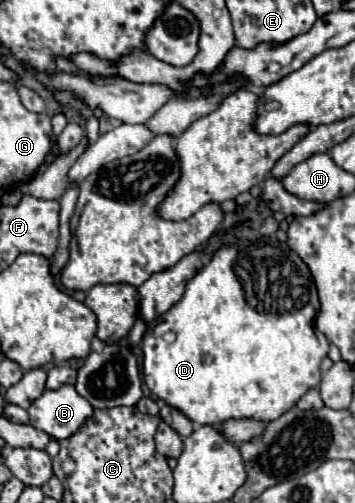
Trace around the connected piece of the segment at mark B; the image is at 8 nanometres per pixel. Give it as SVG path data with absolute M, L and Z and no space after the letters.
M61 385L57 391L43 391L27 411L29 425L45 431L55 441L75 435L93 415L91 403L77 395L73 385Z

